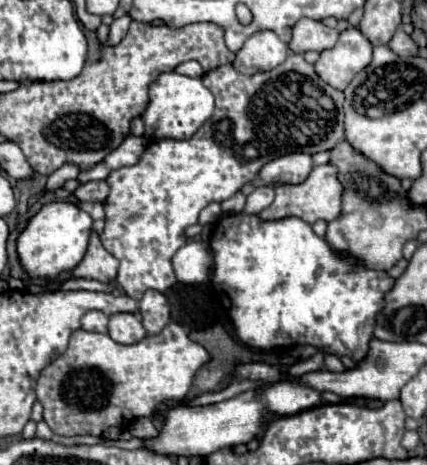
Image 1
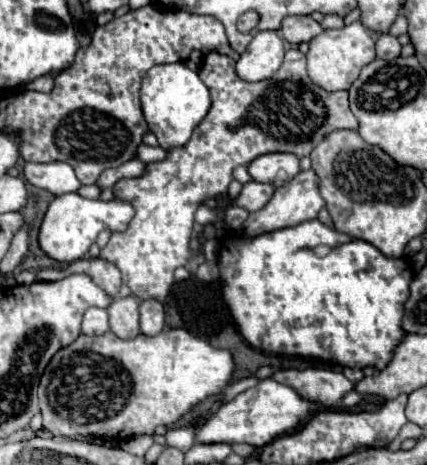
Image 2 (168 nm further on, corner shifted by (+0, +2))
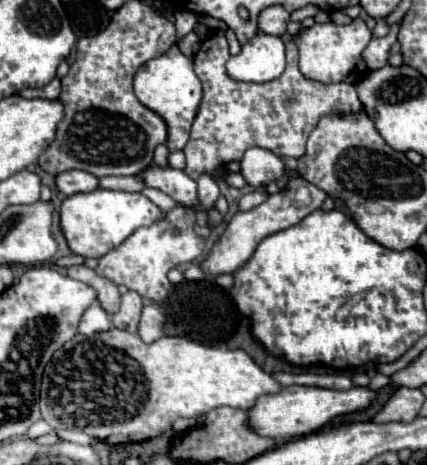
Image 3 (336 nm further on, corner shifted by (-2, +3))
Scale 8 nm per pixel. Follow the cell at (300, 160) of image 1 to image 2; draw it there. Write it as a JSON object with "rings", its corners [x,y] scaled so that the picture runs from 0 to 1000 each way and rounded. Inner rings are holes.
{"rings":[[[667,327],[616,331],[611,340],[597,340],[578,357],[578,366],[597,391],[630,391],[639,400],[658,400],[700,370],[700,340]]]}

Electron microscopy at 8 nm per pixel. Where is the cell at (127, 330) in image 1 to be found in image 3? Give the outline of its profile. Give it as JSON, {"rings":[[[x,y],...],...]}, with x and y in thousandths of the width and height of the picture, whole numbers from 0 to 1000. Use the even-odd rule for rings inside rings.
{"rings":[[[297,626],[283,639],[283,665],[269,677],[260,677],[265,703],[302,716],[321,716],[330,665],[335,665],[335,643],[316,626]]]}

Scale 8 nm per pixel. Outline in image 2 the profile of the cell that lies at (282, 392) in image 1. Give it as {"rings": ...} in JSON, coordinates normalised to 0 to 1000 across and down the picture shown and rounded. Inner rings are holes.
{"rings":[[[770,789],[719,791],[719,796],[658,794],[639,804],[649,822],[686,830],[696,843],[705,843],[724,860],[747,860],[766,877],[789,873],[803,852],[827,839],[827,822],[817,822],[803,802]]]}

